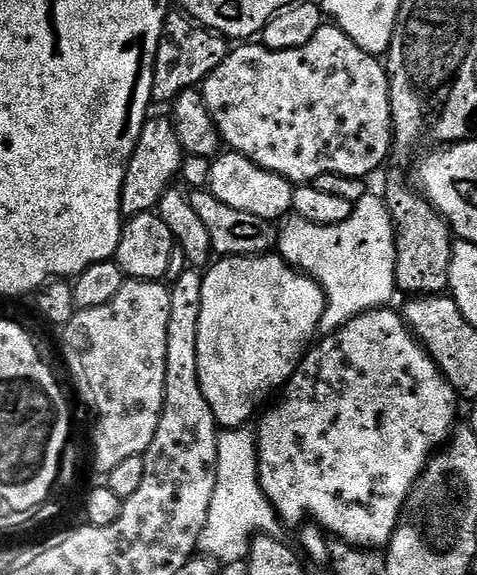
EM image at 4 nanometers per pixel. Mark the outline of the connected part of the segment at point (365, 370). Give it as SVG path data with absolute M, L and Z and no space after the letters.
M395 308L371 309L346 323L336 332L327 334L323 339L317 340L312 348L304 354L300 366L294 371L294 375L288 380L282 390L280 402L265 415L261 416L260 429L255 430L256 454L258 455L258 471L260 472L260 486L266 495L266 499L276 509L281 522L285 526L299 527L309 519L319 525L325 533L339 539L348 545L356 545L360 549L383 550L392 541L394 531L400 522L400 515L404 511L404 505L408 496L412 494L412 488L416 481L432 460L434 454L451 438L457 428L456 401L458 394L456 388L448 382L446 375L436 365L436 360L431 353L424 348L421 342L416 340L415 333L408 327L399 312Z

